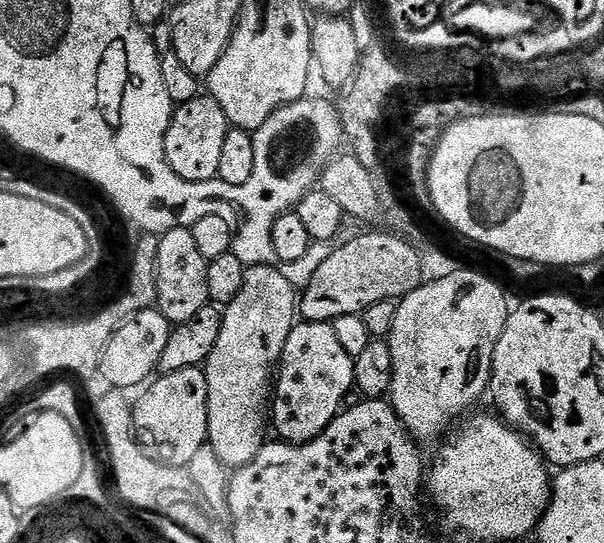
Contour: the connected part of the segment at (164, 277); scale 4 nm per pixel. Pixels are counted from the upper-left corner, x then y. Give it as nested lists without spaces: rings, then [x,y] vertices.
[[[171,229],[159,238],[154,264],[158,267],[158,291],[154,295],[155,308],[172,325],[186,323],[197,311],[202,311],[210,303],[206,271],[209,261],[198,251],[191,229]]]

